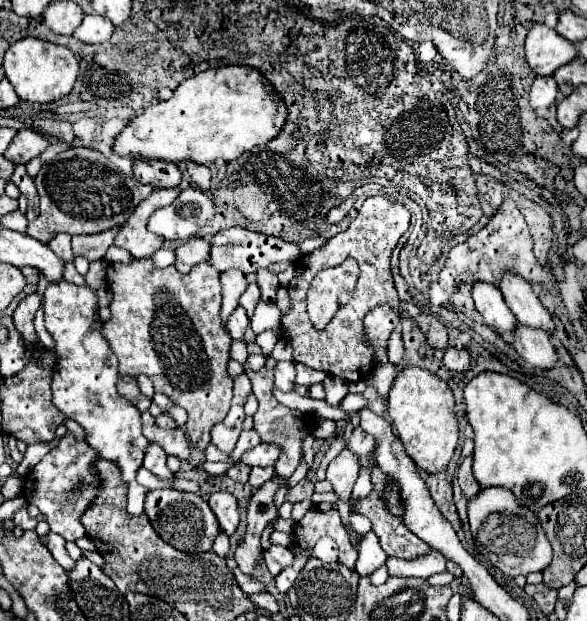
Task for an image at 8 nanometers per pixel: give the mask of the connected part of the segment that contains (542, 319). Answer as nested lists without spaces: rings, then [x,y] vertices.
[[[508,274],[508,276],[504,276],[500,290],[504,294],[508,308],[516,316],[518,324],[530,326],[536,330],[546,330],[548,334],[554,332],[556,326],[554,326],[552,316],[542,306],[536,292],[532,290],[532,286],[528,286],[528,282],[524,282],[524,278]]]

